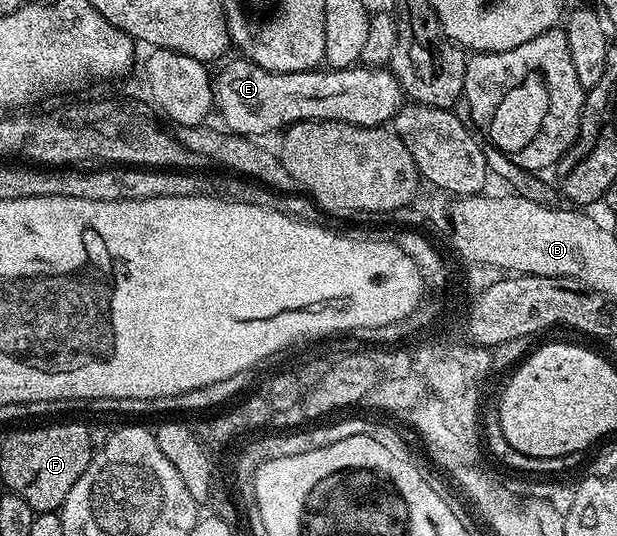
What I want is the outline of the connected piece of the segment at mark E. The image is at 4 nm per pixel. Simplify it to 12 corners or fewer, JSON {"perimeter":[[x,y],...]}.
{"perimeter":[[227,60],[221,124],[262,139],[301,121],[382,127],[404,104],[386,67],[273,73]]}

